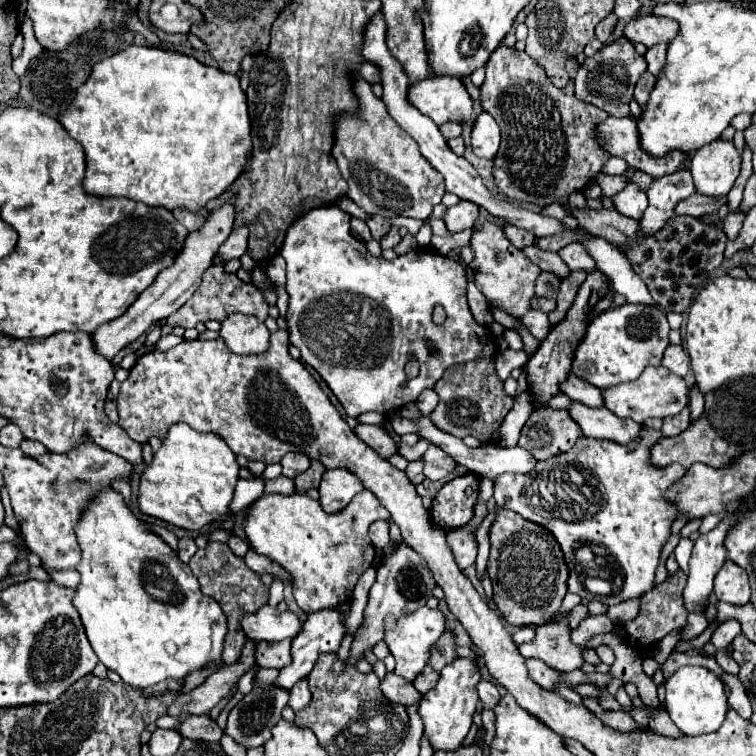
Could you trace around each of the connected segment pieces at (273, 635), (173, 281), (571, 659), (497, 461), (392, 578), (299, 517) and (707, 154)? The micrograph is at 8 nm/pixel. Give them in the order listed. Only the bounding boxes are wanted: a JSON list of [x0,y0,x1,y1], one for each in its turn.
[[239,604,301,642],[91,204,235,360],[521,616,583,672],[391,416,535,478],[347,542,435,664],[243,490,389,614],[691,140,741,196]]

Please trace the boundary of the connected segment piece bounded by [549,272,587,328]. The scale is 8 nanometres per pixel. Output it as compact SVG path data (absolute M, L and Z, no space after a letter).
M573 272L569 278L565 278L565 280L561 282L561 290L559 290L559 296L557 296L557 308L549 314L551 328L567 316L567 310L569 310L571 304L575 302L577 290L579 290L579 286L583 284L585 276L587 276L585 272Z

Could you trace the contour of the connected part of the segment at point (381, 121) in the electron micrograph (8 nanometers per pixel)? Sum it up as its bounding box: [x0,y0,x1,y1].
[331,72,445,220]

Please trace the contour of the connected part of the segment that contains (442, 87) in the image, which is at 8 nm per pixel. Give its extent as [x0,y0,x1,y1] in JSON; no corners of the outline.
[407,76,473,126]

